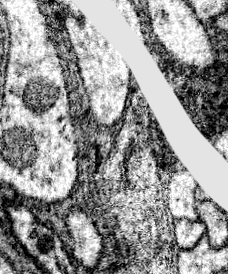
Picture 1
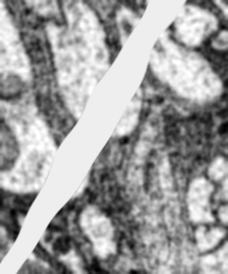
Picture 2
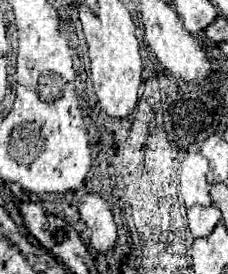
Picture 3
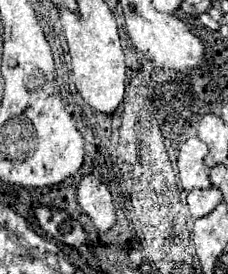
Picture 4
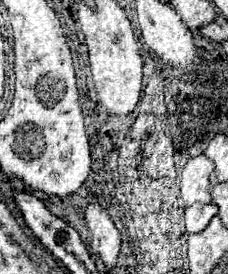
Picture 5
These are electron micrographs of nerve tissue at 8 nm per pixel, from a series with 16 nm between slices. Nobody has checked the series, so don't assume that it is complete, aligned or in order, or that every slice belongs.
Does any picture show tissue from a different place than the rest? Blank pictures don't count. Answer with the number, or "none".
none

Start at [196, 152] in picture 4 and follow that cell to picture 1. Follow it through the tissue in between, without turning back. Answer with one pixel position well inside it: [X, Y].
[182, 205]

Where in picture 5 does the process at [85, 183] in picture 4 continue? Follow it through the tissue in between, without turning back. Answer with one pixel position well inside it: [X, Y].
[106, 240]

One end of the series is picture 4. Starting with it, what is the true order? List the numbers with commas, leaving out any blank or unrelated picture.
4, 2, 3, 1, 5

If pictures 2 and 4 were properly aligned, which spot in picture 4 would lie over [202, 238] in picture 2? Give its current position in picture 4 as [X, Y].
[196, 203]

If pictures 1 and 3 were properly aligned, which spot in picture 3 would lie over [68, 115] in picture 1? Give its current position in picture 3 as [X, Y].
[78, 107]

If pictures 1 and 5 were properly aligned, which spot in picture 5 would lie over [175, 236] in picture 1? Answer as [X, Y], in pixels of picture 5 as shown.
[184, 222]

